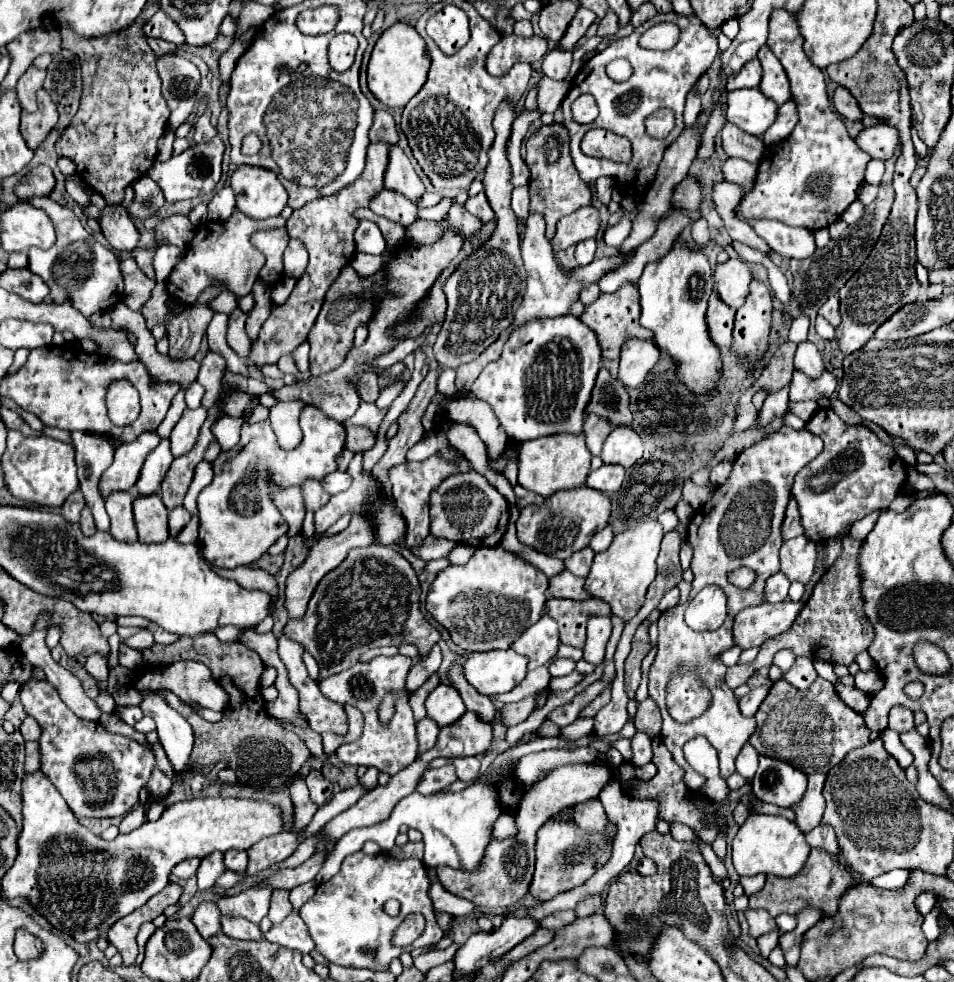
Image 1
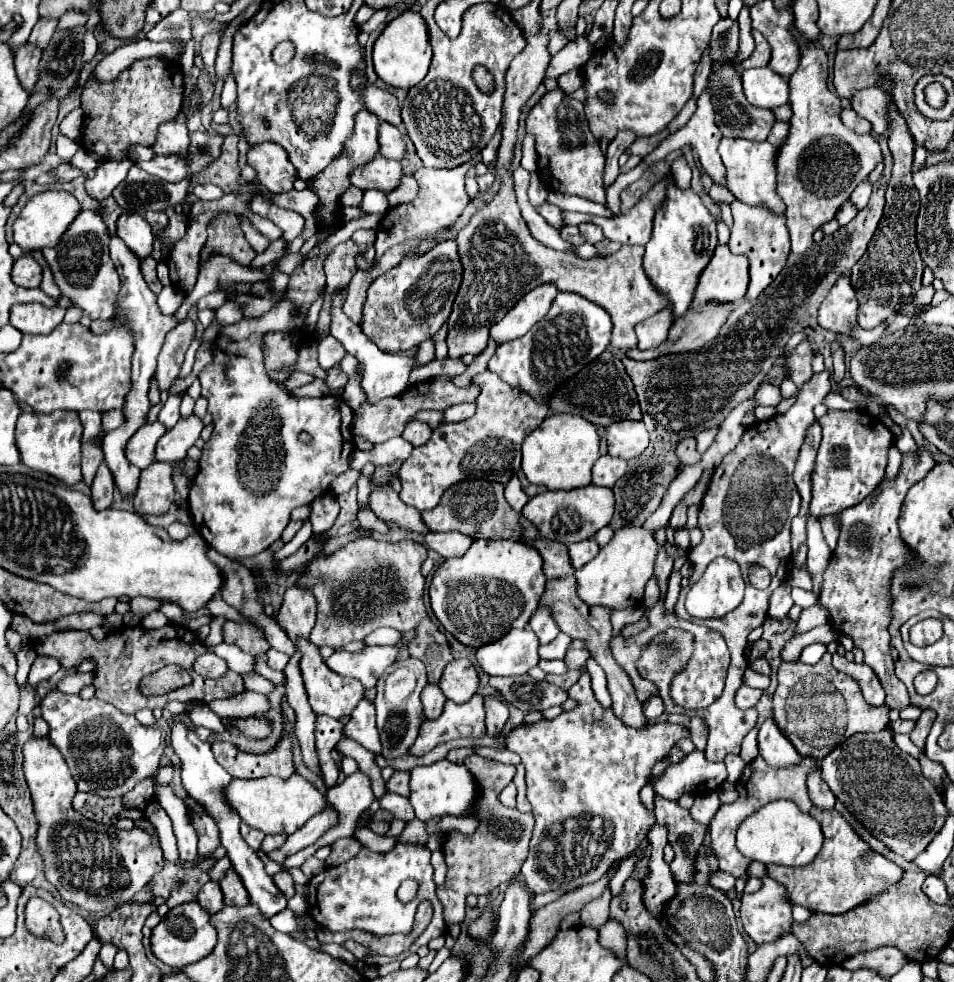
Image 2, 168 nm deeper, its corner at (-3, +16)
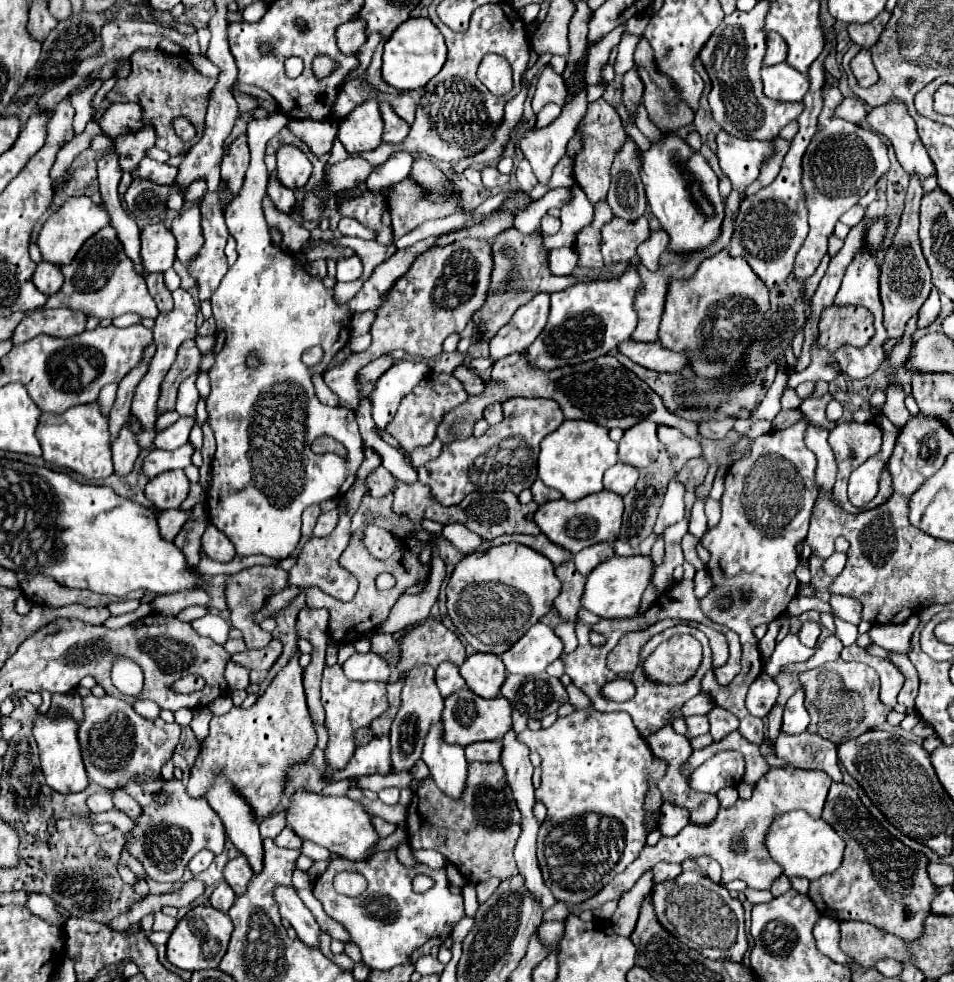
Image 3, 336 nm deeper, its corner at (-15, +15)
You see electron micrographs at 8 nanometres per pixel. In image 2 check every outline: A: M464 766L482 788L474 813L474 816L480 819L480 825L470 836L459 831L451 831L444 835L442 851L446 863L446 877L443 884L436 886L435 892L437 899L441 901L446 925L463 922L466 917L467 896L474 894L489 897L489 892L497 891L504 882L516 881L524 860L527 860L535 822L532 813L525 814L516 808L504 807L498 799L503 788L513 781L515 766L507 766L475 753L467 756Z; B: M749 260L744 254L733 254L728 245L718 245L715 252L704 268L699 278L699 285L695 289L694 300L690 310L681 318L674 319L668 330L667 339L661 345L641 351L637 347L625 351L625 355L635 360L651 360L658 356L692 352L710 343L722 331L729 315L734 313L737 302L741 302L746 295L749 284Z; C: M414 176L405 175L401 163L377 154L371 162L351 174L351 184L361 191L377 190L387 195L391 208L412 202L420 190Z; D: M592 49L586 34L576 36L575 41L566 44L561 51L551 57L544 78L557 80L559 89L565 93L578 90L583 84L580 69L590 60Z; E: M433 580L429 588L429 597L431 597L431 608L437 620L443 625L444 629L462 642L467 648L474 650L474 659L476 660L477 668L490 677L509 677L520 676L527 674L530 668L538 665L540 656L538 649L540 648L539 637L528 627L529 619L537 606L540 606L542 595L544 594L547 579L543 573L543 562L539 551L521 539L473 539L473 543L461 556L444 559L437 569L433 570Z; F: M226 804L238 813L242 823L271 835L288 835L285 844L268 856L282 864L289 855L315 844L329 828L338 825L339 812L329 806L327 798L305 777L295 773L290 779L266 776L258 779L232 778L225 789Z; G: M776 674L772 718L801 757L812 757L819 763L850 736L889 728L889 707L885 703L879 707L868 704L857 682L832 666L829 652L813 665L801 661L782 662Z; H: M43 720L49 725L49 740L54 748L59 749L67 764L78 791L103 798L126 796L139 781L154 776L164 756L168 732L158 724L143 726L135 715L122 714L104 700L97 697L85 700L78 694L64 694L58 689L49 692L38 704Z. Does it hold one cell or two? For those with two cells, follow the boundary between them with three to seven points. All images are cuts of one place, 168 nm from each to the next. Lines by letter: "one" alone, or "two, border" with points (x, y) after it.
A: one
B: two, border (736, 303), (708, 300), (690, 308)
C: two, border (405, 175), (400, 180), (400, 184), (386, 194)
D: two, border (579, 69), (571, 68), (564, 72), (557, 81)
E: two, border (527, 627), (511, 629), (497, 639), (484, 643), (475, 649)
F: two, border (328, 806), (314, 814), (288, 835)
G: one
H: one

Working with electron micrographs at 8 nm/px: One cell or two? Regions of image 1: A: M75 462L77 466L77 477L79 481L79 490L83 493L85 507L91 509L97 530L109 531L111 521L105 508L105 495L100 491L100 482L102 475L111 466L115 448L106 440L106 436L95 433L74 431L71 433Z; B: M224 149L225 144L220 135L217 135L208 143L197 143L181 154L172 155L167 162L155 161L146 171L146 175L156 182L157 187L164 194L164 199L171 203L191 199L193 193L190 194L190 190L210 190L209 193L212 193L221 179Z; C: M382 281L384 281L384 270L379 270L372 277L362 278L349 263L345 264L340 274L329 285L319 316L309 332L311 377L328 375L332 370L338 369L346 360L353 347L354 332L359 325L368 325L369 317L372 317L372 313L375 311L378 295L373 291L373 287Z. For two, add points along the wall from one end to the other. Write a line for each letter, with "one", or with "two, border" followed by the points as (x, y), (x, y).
A: one
B: one
C: one

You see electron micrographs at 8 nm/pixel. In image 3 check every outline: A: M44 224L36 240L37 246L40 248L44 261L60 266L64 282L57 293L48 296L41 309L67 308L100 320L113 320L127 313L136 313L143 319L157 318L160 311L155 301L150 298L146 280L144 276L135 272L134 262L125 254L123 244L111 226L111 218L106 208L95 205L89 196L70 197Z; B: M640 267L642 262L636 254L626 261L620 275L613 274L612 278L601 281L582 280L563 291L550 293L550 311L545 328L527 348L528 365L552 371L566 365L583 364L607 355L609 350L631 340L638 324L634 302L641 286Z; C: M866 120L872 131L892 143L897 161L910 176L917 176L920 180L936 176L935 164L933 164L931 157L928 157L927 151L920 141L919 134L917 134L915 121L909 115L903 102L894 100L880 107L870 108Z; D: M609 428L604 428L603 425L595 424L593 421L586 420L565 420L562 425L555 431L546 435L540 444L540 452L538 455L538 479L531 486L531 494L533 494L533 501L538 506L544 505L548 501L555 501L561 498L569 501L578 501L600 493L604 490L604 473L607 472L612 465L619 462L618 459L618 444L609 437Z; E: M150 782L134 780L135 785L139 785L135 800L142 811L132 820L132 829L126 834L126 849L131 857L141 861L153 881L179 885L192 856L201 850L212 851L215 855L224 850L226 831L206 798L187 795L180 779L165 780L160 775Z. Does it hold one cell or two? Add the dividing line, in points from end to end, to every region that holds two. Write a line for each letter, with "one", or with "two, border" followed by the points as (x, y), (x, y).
A: two, border (110, 226), (106, 225), (95, 232), (81, 245), (71, 261), (60, 266)
B: one
C: one
D: two, border (538, 479), (547, 486), (557, 490), (562, 497)
E: one

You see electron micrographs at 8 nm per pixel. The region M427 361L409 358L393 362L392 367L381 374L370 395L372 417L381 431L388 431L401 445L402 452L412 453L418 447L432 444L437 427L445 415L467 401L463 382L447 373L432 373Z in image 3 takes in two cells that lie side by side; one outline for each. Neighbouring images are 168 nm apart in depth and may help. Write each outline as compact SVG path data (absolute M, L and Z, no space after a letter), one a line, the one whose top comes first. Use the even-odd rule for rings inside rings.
M409 358L393 362L392 367L381 374L370 395L372 417L378 429L386 431L404 397L424 377L428 377L431 372L429 368L426 360Z
M432 373L424 377L411 392L404 397L399 406L395 418L387 425L386 431L391 434L401 445L402 452L412 453L418 447L426 447L432 444L436 438L437 427L443 421L445 415L451 410L467 401L467 394L463 382L457 377L447 373Z

